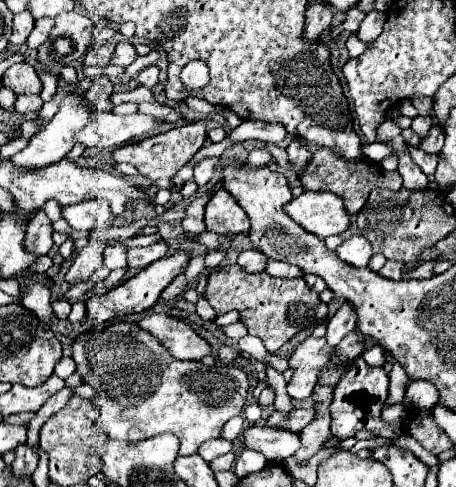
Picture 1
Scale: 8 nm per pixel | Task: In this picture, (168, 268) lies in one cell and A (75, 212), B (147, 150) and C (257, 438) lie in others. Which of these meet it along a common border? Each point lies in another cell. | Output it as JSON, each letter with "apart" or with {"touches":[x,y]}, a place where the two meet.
{"A":"apart","B":"apart","C":"apart"}

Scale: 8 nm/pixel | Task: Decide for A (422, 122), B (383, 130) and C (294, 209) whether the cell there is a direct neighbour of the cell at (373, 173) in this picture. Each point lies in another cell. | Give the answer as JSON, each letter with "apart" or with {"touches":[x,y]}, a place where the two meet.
{"A":"apart","B":"apart","C":{"touches":[333,193]}}

